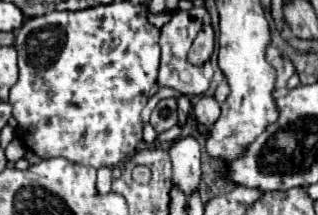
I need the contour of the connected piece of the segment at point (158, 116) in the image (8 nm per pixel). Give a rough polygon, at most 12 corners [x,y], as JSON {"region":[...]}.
{"region":[[162,99],[150,117],[156,133],[178,123],[176,99]]}

